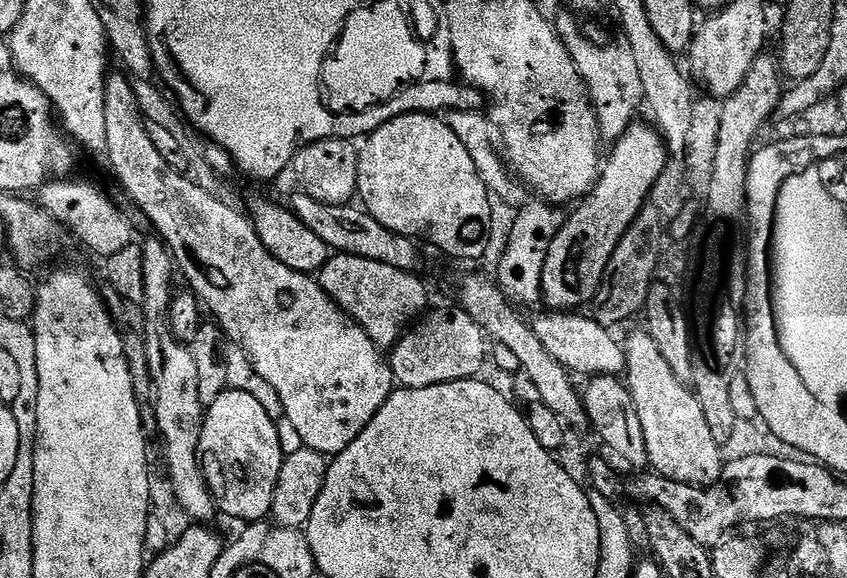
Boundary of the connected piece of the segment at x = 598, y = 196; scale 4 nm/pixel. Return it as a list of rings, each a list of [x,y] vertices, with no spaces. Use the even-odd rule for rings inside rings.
[[[609,151],[592,191],[579,201],[580,209],[561,223],[560,233],[550,246],[542,297],[549,309],[580,310],[591,305],[611,255],[631,224],[638,220],[632,212],[632,196],[638,196],[638,186],[646,186],[646,178],[630,178],[628,162],[614,162],[614,154]]]

